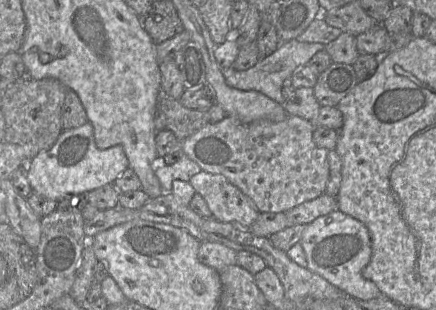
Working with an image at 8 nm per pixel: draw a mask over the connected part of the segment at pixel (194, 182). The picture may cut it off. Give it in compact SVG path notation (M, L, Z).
M201 171L189 183L206 201L213 218L249 229L260 212L253 201L221 174Z

